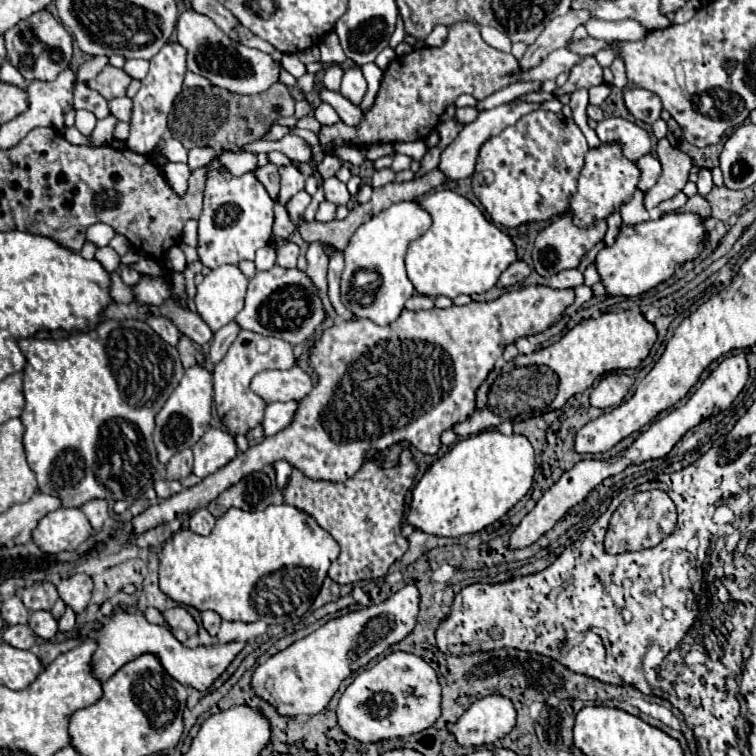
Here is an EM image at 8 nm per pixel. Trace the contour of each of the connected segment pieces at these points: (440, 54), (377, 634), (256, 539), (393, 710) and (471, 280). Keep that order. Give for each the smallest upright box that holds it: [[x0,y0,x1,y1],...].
[[317,20,581,146],[251,584,419,718],[159,504,339,628],[337,652,441,744],[405,190,517,296]]

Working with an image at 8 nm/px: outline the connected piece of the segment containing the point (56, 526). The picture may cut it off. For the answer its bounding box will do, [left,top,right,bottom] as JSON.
[33,508,91,554]

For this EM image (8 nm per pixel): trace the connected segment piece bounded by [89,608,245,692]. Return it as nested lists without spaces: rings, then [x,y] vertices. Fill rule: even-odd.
[[[115,608],[107,616],[103,616],[99,620],[99,628],[95,632],[97,632],[97,638],[95,638],[97,650],[93,652],[89,666],[91,666],[91,674],[101,682],[111,678],[111,674],[115,674],[131,658],[137,658],[139,654],[151,652],[161,660],[163,668],[177,682],[181,682],[183,686],[191,686],[199,692],[205,692],[225,672],[225,668],[233,662],[233,658],[245,648],[245,642],[227,642],[227,644],[217,644],[211,648],[207,648],[207,646],[187,648],[165,626],[147,622],[141,610],[129,612],[123,608]]]

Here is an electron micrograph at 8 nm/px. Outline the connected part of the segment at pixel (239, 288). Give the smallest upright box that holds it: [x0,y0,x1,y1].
[197,264,247,332]

